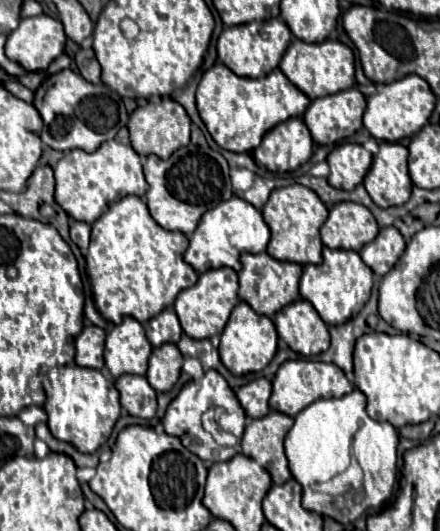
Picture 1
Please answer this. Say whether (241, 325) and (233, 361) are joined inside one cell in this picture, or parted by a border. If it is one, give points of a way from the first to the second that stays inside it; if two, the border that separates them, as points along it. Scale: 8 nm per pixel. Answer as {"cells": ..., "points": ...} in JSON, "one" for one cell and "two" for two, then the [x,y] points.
{"cells":"one","points":[[242,344]]}

